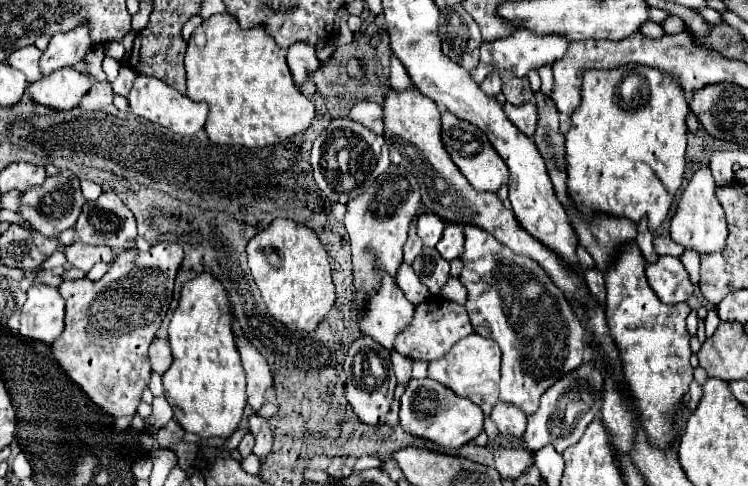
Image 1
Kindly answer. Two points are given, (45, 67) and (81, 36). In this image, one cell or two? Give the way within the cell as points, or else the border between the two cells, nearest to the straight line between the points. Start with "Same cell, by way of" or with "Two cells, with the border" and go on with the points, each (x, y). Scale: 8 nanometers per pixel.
Same cell, by way of (53, 62)

